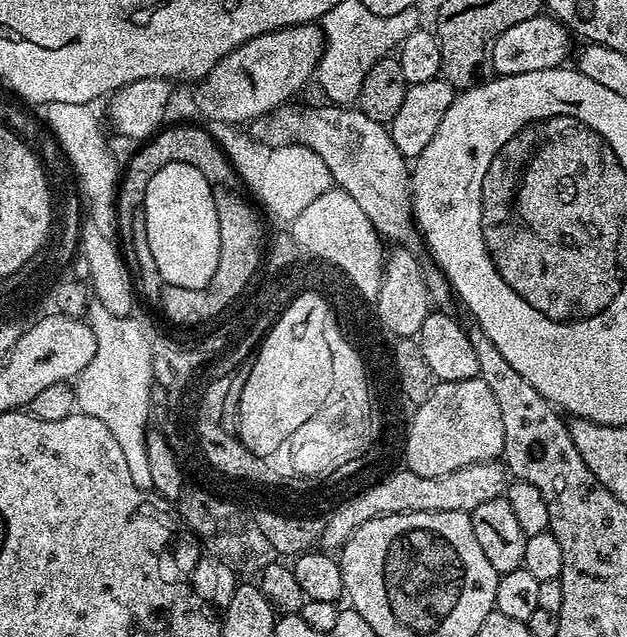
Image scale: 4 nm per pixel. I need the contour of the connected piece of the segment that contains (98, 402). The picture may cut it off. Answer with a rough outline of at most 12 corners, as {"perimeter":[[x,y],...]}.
{"perimeter":[[101,306],[95,357],[76,376],[76,410],[103,421],[131,481],[147,461],[155,349]]}

